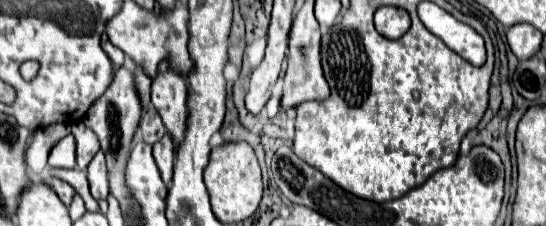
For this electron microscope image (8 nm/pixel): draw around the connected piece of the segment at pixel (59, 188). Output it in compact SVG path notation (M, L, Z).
M48 178L46 180L52 188L54 188L54 192L60 196L60 200L66 204L66 206L70 206L72 204L72 198L74 198L74 188L68 184L68 182L64 182L64 180L58 180L58 178Z

